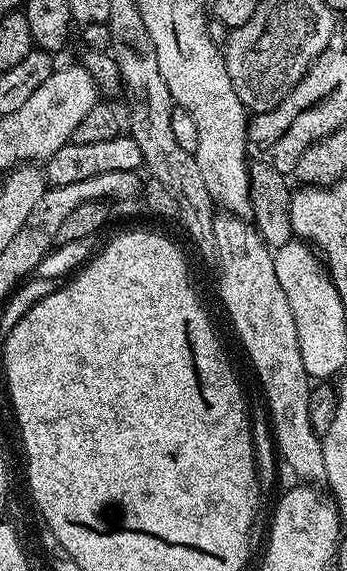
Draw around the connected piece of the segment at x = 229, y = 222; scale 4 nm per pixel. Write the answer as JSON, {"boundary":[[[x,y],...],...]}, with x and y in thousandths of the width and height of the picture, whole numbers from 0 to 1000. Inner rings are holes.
{"boundary":[[[643,371],[620,382],[617,420],[620,448],[631,452],[631,518],[758,680],[769,701],[764,718],[781,739],[795,790],[813,811],[818,806],[839,816],[859,842],[893,848],[934,846],[942,832],[931,776],[902,753],[890,734],[890,690],[902,683],[902,673],[873,643],[841,541],[793,482],[790,443],[749,417],[726,391],[663,373]]]}

